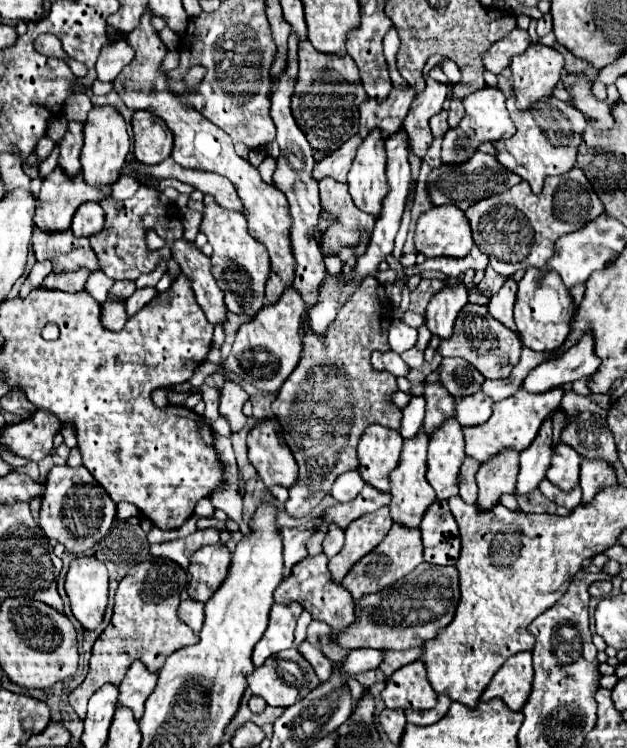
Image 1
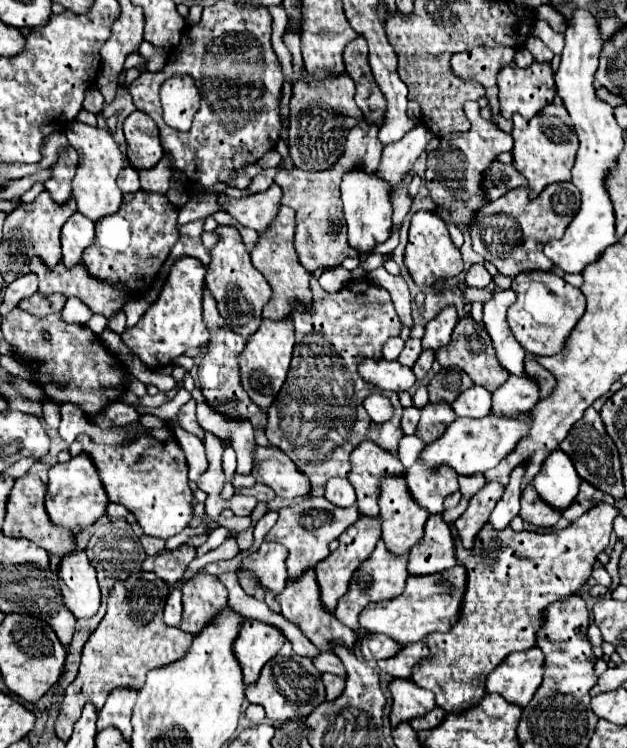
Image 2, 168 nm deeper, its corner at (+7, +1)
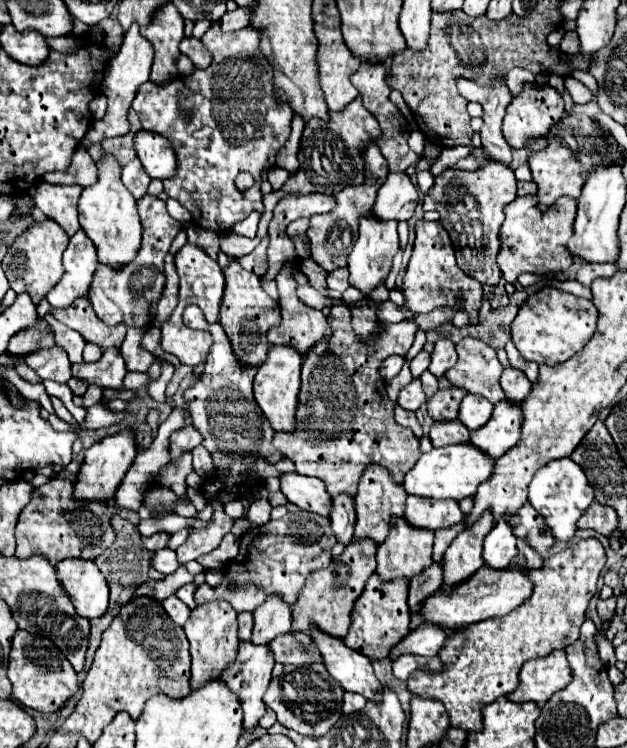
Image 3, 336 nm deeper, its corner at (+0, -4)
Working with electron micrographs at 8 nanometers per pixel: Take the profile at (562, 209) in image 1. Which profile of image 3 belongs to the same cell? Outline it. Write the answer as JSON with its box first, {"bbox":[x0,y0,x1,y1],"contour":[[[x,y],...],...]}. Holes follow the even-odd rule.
{"bbox":[497,195,577,283],"contour":[[[533,195],[517,197],[511,205],[505,207],[505,221],[499,231],[501,249],[497,253],[497,265],[503,273],[503,279],[513,283],[521,273],[549,273],[549,271],[567,271],[573,263],[571,253],[567,251],[567,241],[573,235],[573,221],[577,213],[577,199],[563,197],[559,203],[553,203],[545,211],[539,211],[537,199]]]}

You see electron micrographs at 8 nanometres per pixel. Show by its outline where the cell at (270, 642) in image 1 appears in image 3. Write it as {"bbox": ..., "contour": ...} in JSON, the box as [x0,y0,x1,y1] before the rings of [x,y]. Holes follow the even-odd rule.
{"bbox":[221,641,275,731],"contour":[[[241,641],[239,643],[239,651],[237,651],[237,659],[233,663],[229,663],[227,671],[221,675],[223,681],[227,683],[227,687],[231,687],[241,699],[241,707],[243,707],[243,713],[245,713],[243,727],[247,731],[251,731],[257,725],[257,721],[263,717],[263,713],[265,713],[263,695],[265,695],[265,691],[269,687],[273,665],[275,665],[275,661],[271,659],[269,645],[255,645],[251,641]]]}

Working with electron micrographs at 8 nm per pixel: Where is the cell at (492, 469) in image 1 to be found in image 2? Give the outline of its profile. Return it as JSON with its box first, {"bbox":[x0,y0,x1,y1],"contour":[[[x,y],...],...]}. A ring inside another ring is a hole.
{"bbox":[454,482,504,548],"contour":[[[488,482],[468,504],[468,510],[454,522],[456,534],[464,548],[472,548],[478,532],[488,522],[488,514],[494,510],[496,502],[500,500],[500,494],[504,488],[498,482]]]}

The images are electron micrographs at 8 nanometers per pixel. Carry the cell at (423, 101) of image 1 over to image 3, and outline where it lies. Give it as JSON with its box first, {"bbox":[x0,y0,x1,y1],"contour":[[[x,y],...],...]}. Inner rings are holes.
{"bbox":[373,171,419,221],"contour":[[[393,171],[387,175],[387,181],[381,185],[377,193],[373,213],[379,219],[407,221],[413,217],[417,201],[419,193],[411,177],[405,171]]]}

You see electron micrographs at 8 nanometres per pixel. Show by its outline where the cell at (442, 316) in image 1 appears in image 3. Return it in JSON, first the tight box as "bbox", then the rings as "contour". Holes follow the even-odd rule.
{"bbox":[429,337,457,377],"contour":[[[447,337],[439,339],[435,343],[435,349],[431,353],[431,365],[429,365],[429,371],[435,375],[435,377],[441,377],[445,375],[447,369],[451,369],[453,365],[457,363],[457,351],[455,351],[455,343]]]}

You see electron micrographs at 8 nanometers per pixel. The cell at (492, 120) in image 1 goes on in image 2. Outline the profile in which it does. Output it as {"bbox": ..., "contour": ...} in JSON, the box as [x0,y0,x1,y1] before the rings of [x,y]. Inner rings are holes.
{"bbox":[426,102,514,228],"contour":[[[466,102],[464,106],[466,116],[472,122],[470,132],[464,134],[450,134],[448,138],[440,140],[440,148],[428,154],[428,168],[426,168],[426,188],[430,192],[430,198],[450,210],[454,222],[460,228],[468,228],[472,216],[488,204],[488,198],[484,196],[484,172],[488,166],[496,160],[500,152],[510,152],[514,148],[512,136],[502,132],[498,126],[492,126],[490,120],[484,120],[478,112],[476,102]]]}

